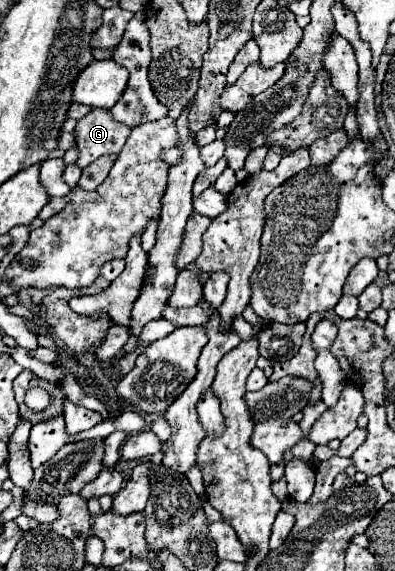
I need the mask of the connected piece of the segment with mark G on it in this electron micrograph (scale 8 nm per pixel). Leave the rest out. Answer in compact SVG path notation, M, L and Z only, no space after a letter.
M91 109L83 119L75 125L75 149L79 151L79 159L75 165L87 167L95 159L103 155L117 155L125 145L133 127L125 127L113 119L111 111Z

